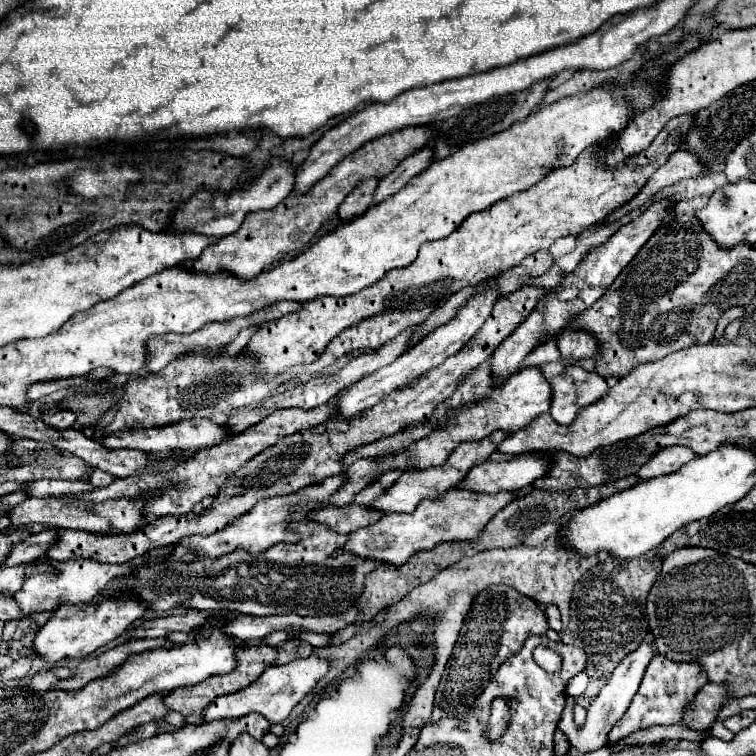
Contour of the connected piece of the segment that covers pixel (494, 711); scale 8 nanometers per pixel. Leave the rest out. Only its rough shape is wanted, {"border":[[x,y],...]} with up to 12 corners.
{"border":[[495,698],[491,716],[483,730],[489,742],[507,732],[511,700]]}

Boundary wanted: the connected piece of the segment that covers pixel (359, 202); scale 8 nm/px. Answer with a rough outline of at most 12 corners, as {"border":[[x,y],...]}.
{"border":[[377,180],[361,182],[339,206],[341,222],[373,206]]}

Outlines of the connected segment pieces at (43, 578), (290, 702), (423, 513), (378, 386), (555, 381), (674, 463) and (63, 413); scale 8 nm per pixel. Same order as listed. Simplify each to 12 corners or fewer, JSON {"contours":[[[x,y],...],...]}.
{"contours":[[[95,560],[37,564],[15,594],[21,618],[5,625],[8,642],[31,612],[61,602],[99,602],[115,576],[131,574],[127,564]],[[315,652],[211,702],[205,722],[259,712],[279,724],[329,672]],[[447,492],[387,514],[345,550],[401,566],[471,540],[519,492]],[[479,290],[451,322],[337,396],[339,418],[443,364],[483,326],[497,300]],[[541,366],[553,386],[551,416],[569,424],[609,392],[597,372]],[[691,448],[659,450],[637,472],[643,480],[677,472],[695,458]],[[59,410],[53,416],[43,416],[43,422],[53,428],[73,426],[77,414]]]}

